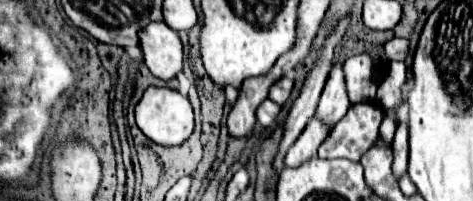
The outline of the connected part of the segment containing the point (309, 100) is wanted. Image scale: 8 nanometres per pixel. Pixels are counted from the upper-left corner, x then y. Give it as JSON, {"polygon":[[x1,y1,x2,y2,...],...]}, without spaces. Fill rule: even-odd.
{"polygon":[[340,21,340,25,336,27,336,31,328,37,328,43,326,43,326,47,320,51,314,69,312,69,312,71,308,73,308,77,306,77,306,83,304,83,304,87,302,87,300,97,294,101,294,105,292,105,292,109,290,109,290,113,288,113,288,119,286,119,286,125,284,125,284,135,282,135,282,141,280,141,280,149,278,149,276,157,274,157,274,177,276,177,276,183,278,183,280,171,286,169,286,165,284,165,286,149,290,149,290,147,294,145,294,139,298,139,300,131,306,127,306,123,308,123,308,121,314,117,314,113,316,113,322,87,324,87,326,77,328,77,328,71,330,71,330,67,332,67,332,53,334,53,336,43,338,43,338,41,342,39,342,35,344,35,346,23,348,23,348,21]]}

